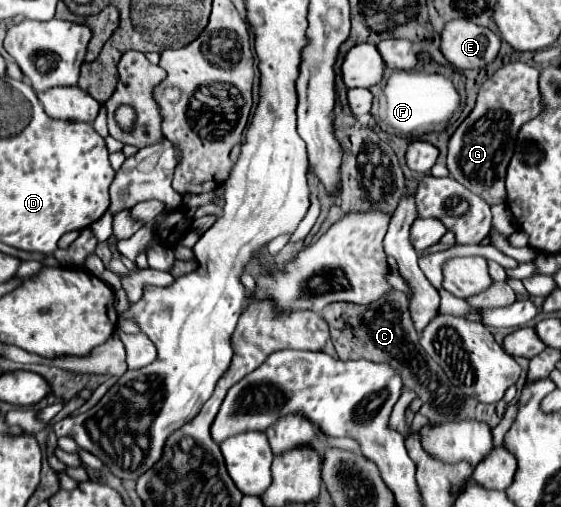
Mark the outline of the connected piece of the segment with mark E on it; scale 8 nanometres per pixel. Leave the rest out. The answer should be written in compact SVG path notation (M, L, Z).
M452 20L442 30L442 52L458 70L484 68L500 50L500 36L470 20Z

